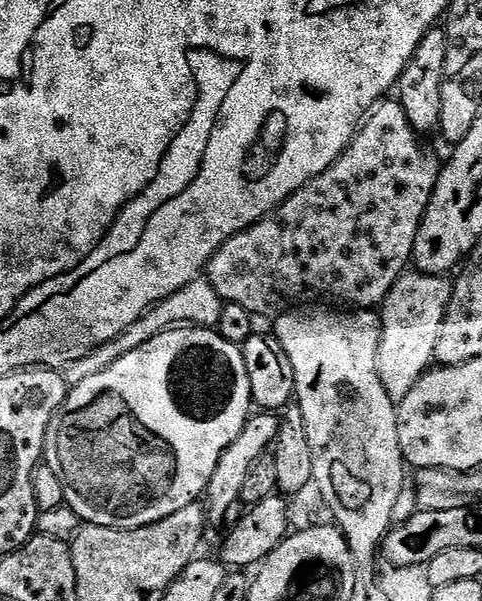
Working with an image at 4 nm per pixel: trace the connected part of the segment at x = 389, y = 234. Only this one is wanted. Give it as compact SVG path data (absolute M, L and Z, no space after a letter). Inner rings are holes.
M384 99L378 102L370 116L359 126L359 131L351 140L347 150L326 171L321 175L317 175L305 187L298 189L288 201L282 201L272 213L262 217L256 225L251 225L245 231L230 237L213 254L205 270L206 280L210 281L213 288L216 289L217 295L226 304L245 307L245 311L254 313L256 318L259 319L269 316L270 313L275 313L274 315L286 314L288 310L295 307L299 300L315 301L318 297L324 297L327 301L344 301L347 305L355 304L351 306L359 311L371 311L382 306L390 293L390 289L394 287L399 277L403 276L405 270L412 264L415 240L419 234L425 211L431 202L431 196L435 194L435 184L439 182L441 161L438 161L433 154L426 153L419 146L419 141L421 141L420 134L416 133L415 128L409 123L409 119L398 100Z

